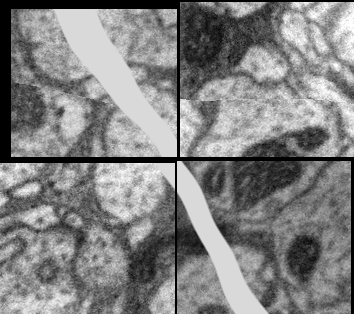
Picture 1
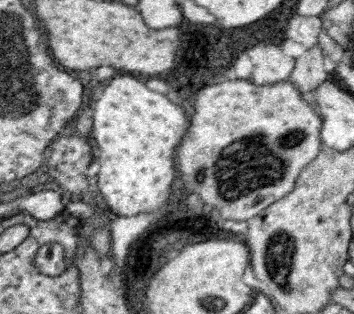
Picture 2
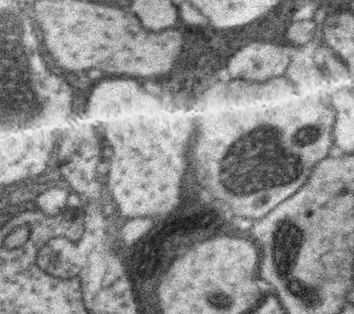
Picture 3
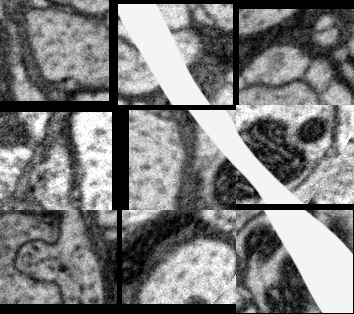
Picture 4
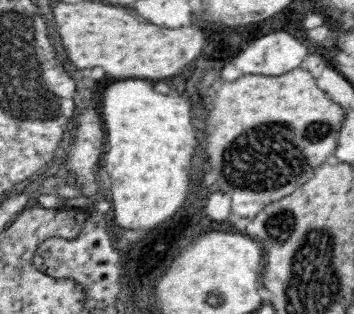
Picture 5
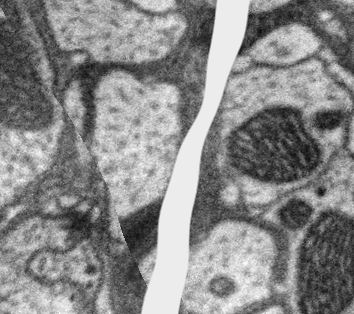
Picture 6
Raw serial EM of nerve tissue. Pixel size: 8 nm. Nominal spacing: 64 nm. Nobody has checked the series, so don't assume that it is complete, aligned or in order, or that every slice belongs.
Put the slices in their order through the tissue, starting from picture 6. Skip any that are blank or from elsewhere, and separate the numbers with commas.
6, 5, 4, 3, 2, 1

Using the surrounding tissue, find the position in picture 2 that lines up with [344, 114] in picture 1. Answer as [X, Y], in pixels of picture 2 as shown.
[320, 116]

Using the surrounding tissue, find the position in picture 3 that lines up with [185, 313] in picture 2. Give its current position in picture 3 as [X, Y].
[192, 312]

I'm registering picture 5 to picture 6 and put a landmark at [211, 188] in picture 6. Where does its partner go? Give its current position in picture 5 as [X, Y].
[204, 198]

